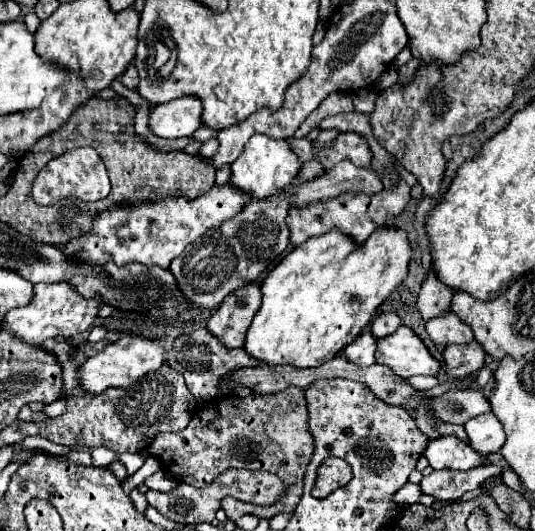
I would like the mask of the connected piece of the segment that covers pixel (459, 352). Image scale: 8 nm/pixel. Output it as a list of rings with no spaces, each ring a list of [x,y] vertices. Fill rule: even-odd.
[[[470,342],[470,346],[450,346],[444,350],[444,372],[456,380],[468,378],[484,366],[484,356],[486,352],[476,342]]]

